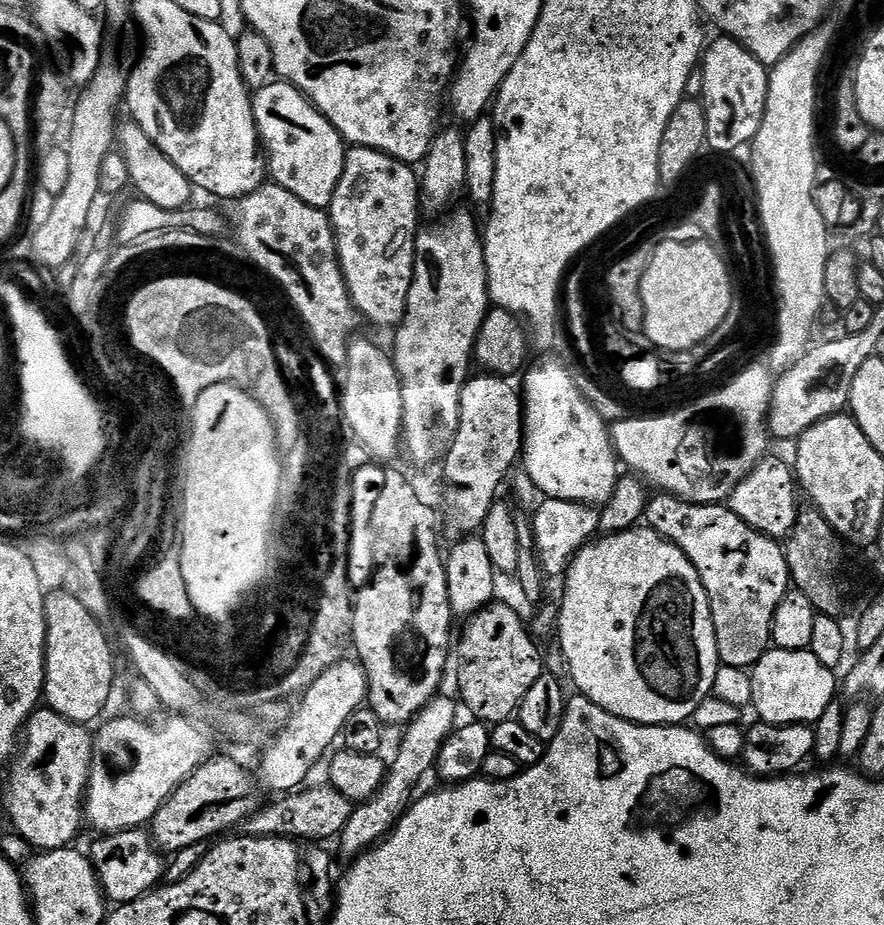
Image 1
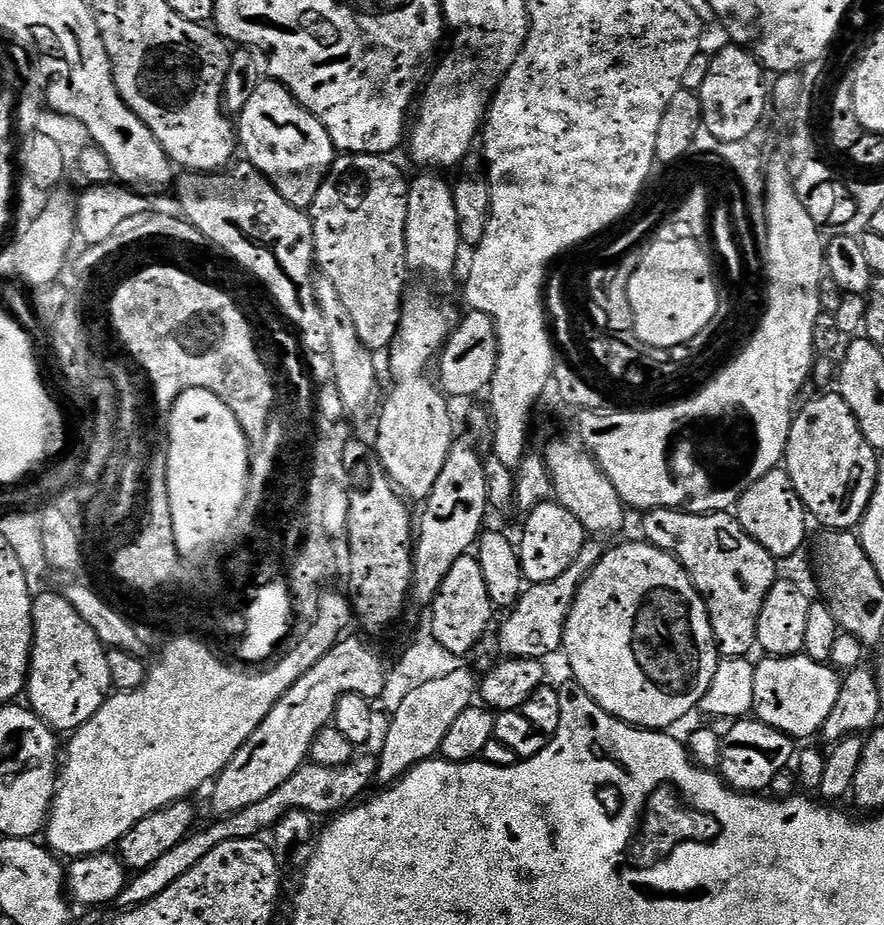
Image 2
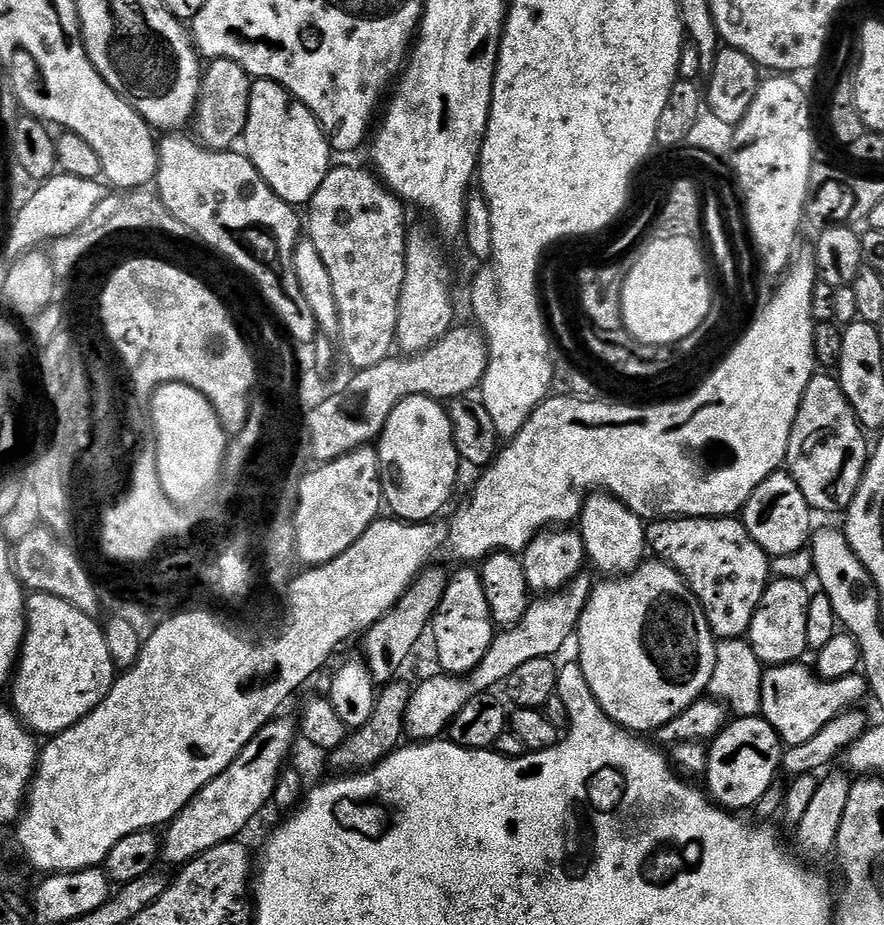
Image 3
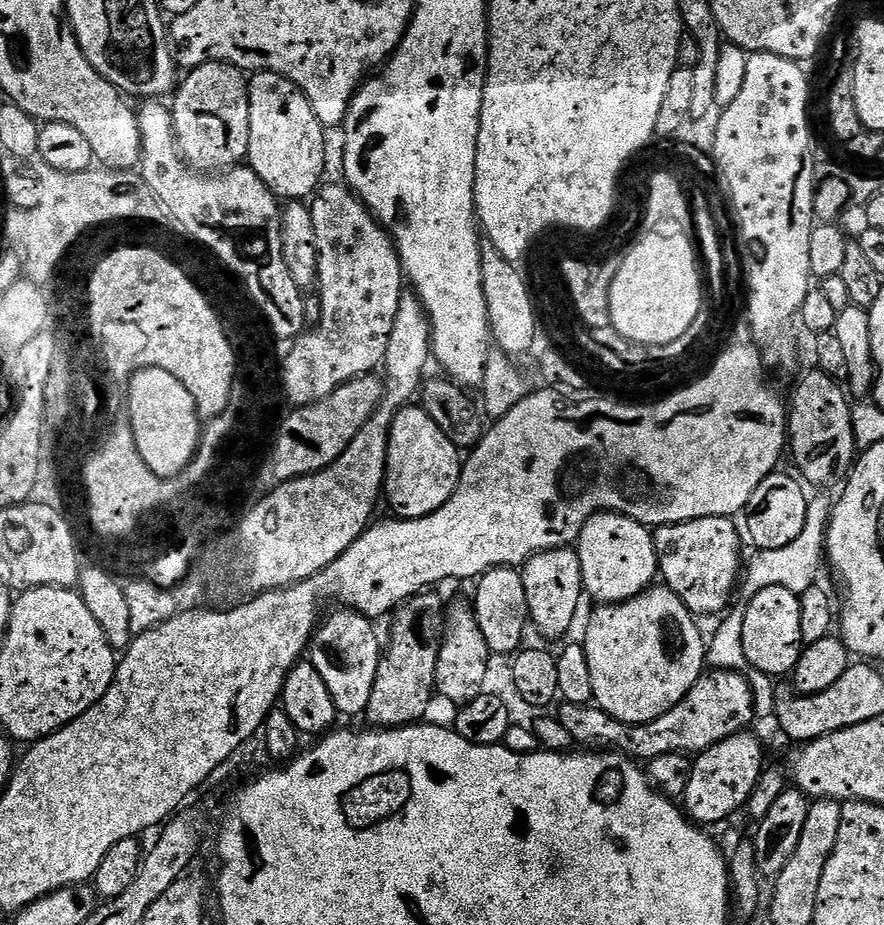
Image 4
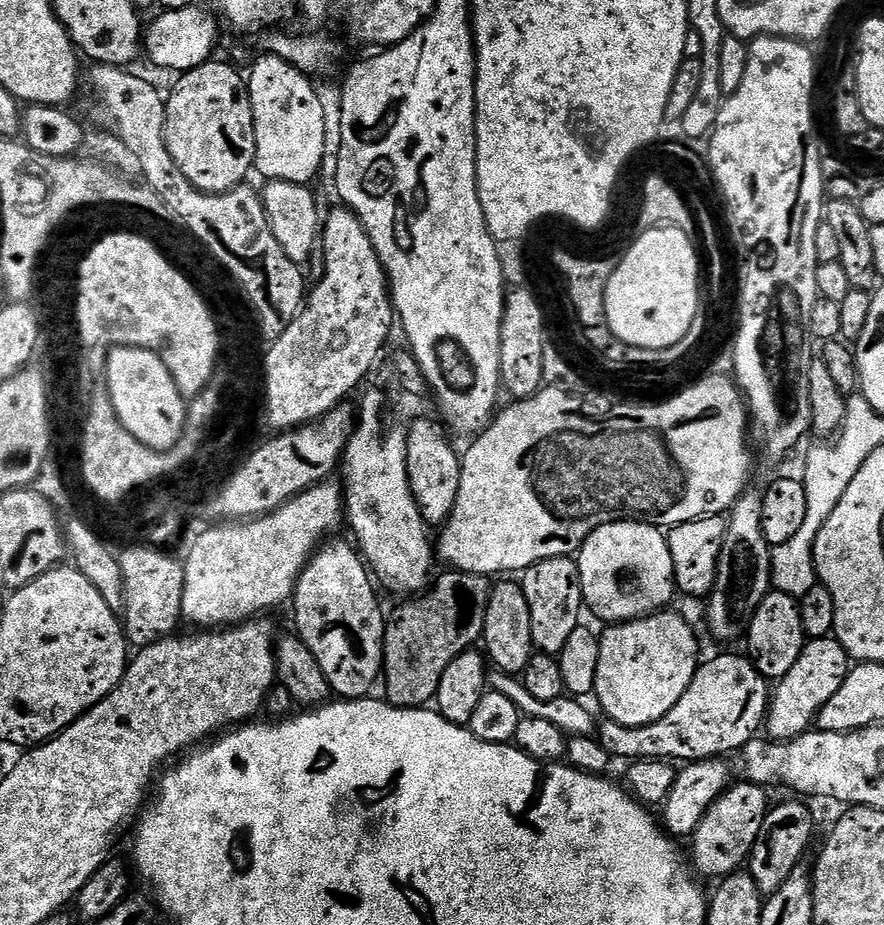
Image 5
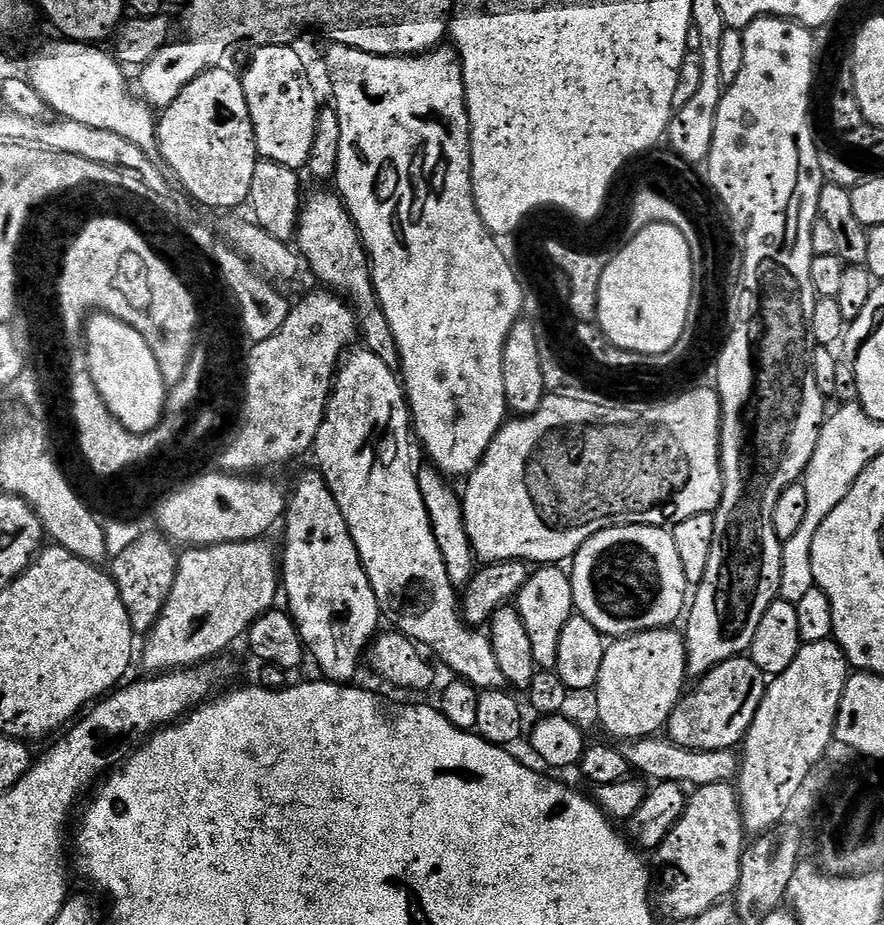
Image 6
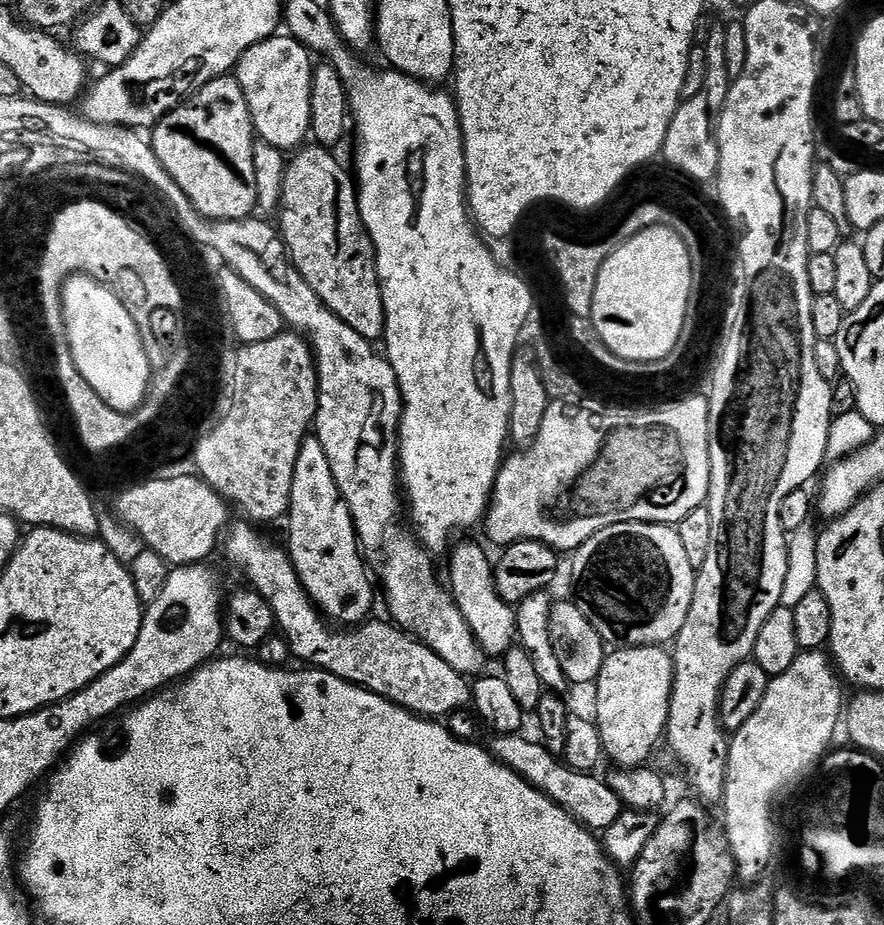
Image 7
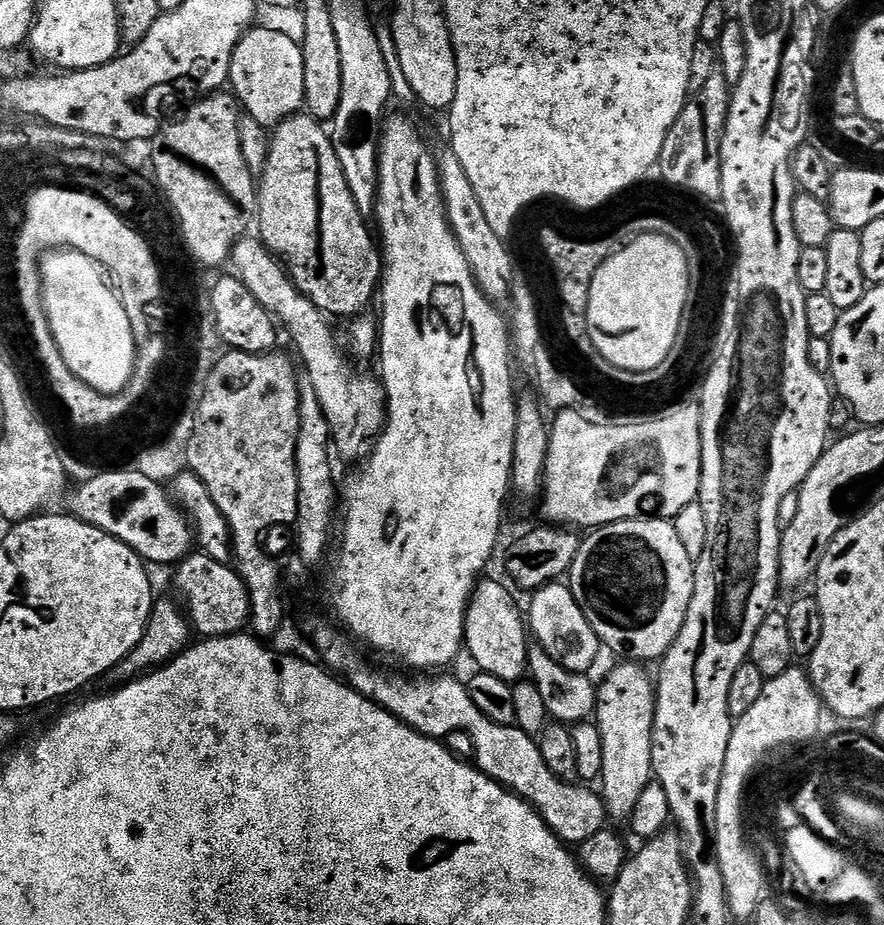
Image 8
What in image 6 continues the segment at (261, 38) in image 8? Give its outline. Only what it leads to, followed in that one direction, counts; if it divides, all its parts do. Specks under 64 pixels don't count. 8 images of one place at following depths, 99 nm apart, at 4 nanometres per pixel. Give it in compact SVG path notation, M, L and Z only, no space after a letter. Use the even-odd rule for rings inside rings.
M265 44L257 47L248 64L248 69L242 72L246 106L250 106L250 118L254 126L256 151L270 162L278 162L282 166L300 170L307 165L310 158L310 148L314 146L314 130L318 122L321 101L316 101L316 88L308 77L308 68L302 57L296 53L295 47L286 44Z

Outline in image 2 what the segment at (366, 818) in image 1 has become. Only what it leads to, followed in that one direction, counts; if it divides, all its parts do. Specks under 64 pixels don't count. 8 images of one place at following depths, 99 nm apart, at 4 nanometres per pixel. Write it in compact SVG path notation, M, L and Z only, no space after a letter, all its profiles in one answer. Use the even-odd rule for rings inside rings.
M461 666L453 673L434 678L424 686L411 691L395 705L396 713L388 724L384 745L378 751L376 780L384 786L391 786L403 778L414 766L423 760L433 759L442 746L442 738L454 726L462 710L473 707L478 696L478 676L467 666Z

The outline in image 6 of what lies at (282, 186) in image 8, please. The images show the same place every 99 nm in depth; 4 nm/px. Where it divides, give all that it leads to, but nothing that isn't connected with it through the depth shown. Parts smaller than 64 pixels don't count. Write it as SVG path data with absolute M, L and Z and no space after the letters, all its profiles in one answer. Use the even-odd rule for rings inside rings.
M335 191L316 192L309 200L307 197L303 201L300 227L296 230L294 240L295 243L300 243L298 252L307 270L309 268L324 283L321 285L325 289L346 298L347 303L352 305L363 347L377 355L386 366L399 369L398 342L394 342L394 330L390 330L390 322L386 322L386 314L376 296L376 287L372 284L368 251L360 241L360 232L352 221L348 207Z

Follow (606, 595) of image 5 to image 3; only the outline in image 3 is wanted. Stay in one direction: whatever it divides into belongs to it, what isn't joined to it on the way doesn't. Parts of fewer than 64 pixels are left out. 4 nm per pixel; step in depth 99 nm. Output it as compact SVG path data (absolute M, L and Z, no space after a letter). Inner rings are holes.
M592 494L583 502L578 517L578 531L584 543L584 555L600 574L627 574L637 568L646 556L646 524L622 501L607 494Z

